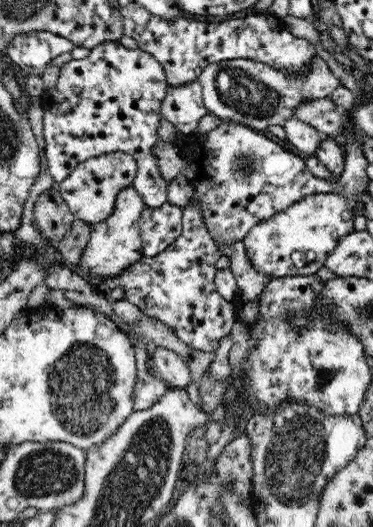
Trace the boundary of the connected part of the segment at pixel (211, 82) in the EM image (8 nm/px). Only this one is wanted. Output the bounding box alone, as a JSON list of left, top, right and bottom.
[199,54,341,134]

